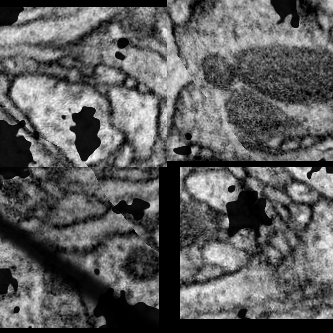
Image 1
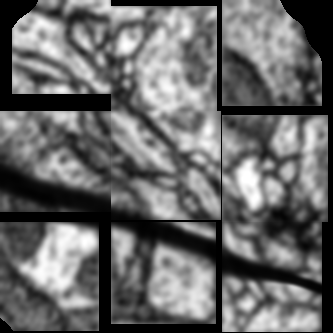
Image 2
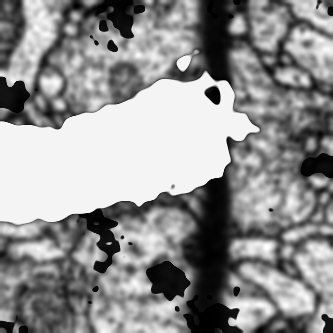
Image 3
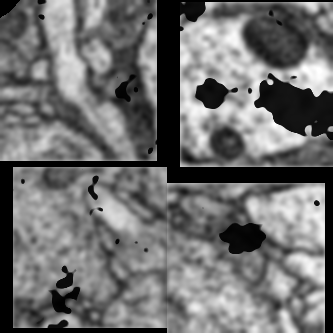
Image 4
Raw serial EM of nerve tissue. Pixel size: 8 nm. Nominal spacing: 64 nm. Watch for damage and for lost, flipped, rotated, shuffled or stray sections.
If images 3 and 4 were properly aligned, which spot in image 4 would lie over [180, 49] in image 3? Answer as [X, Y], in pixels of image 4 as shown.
[51, 228]

